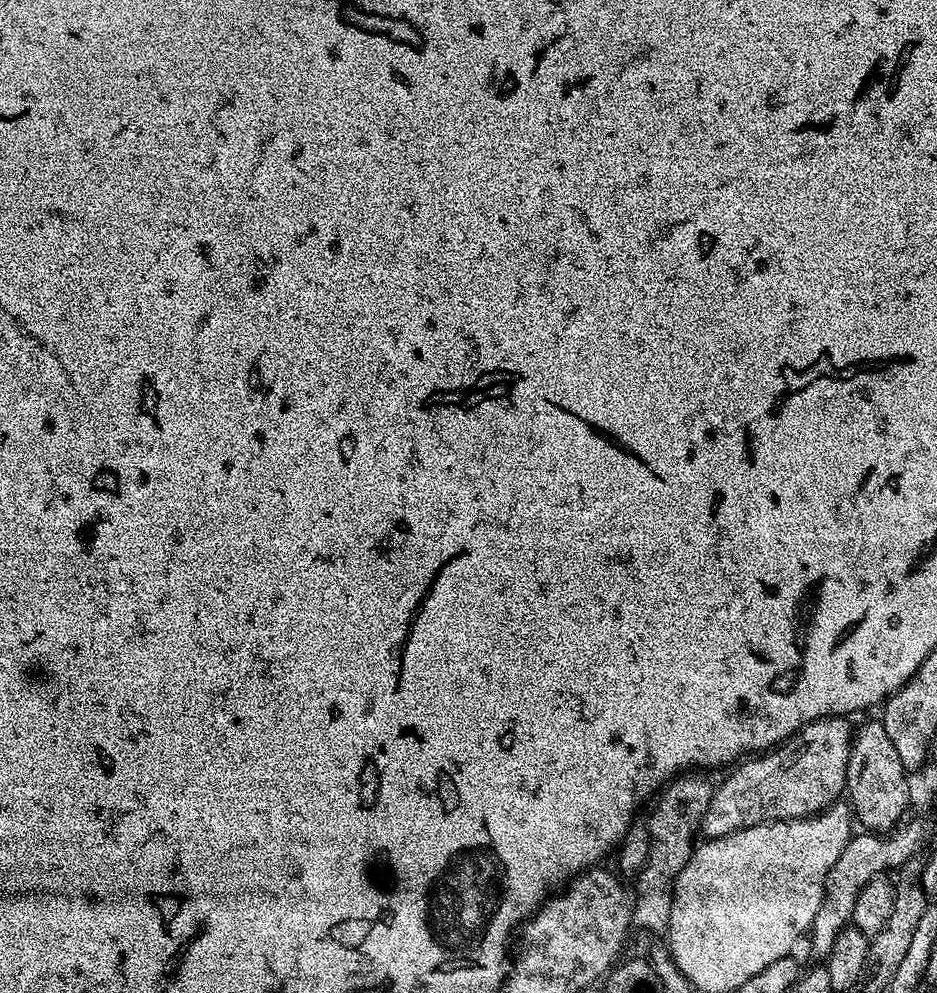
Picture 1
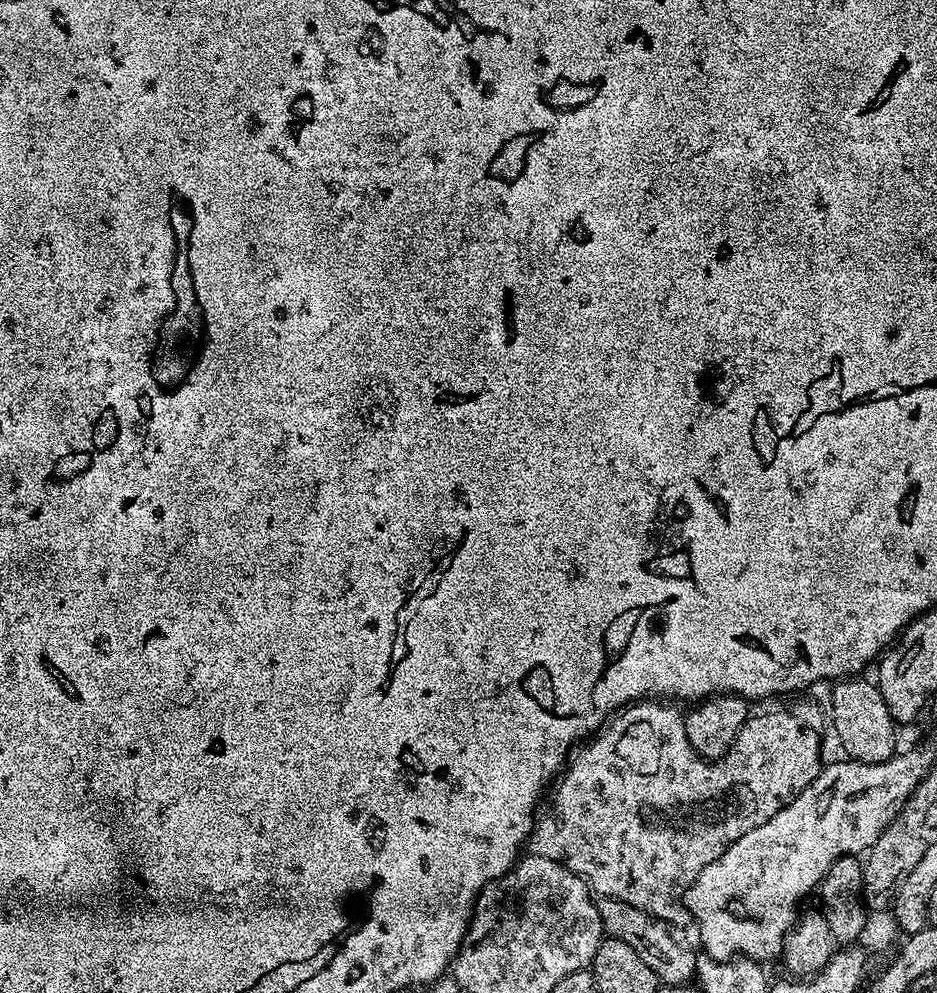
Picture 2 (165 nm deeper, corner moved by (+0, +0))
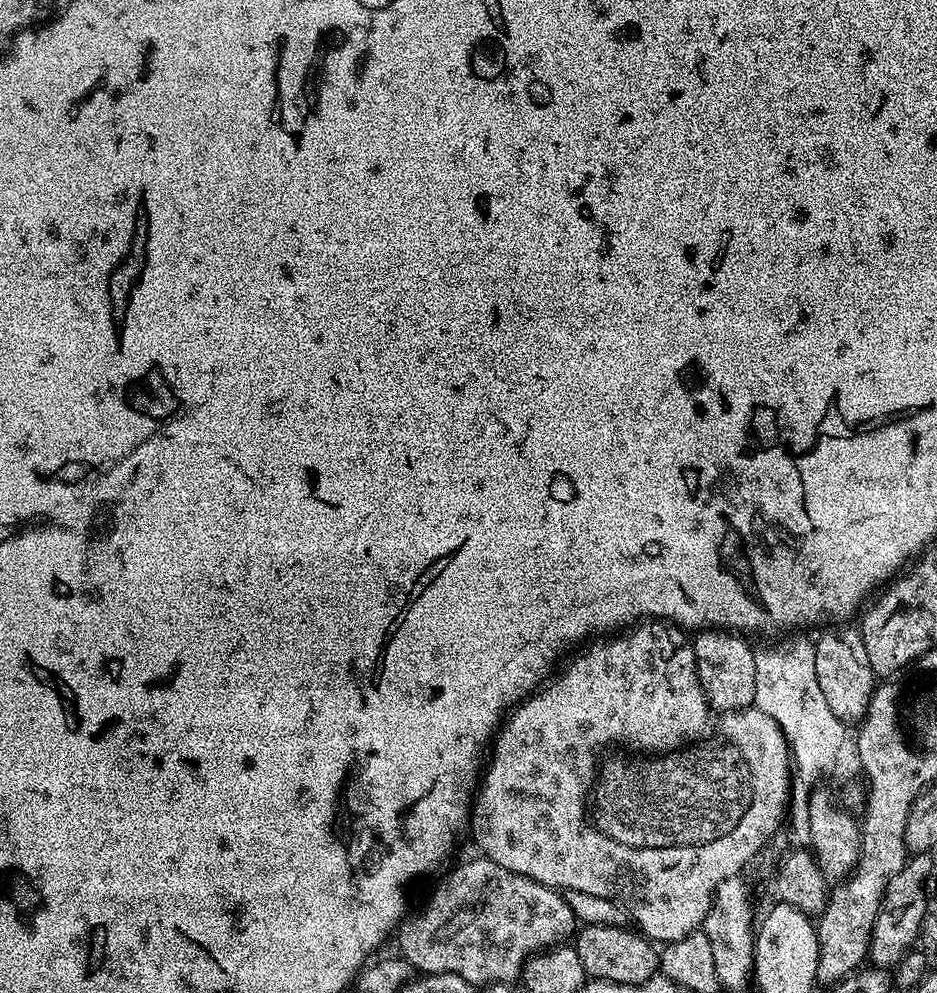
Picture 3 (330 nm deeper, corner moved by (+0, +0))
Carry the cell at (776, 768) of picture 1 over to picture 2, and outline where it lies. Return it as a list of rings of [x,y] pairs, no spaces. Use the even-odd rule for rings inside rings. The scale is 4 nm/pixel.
[[[649,698],[630,704],[627,708],[621,708],[615,716],[609,719],[601,731],[595,733],[587,742],[581,743],[571,753],[566,767],[555,781],[556,793],[552,796],[552,809],[544,817],[541,815],[535,821],[530,837],[530,852],[531,855],[545,856],[554,862],[564,864],[574,874],[584,877],[588,882],[588,887],[597,897],[613,896],[622,902],[630,902],[630,906],[638,906],[638,910],[646,910],[650,915],[662,918],[671,924],[687,925],[690,917],[683,898],[688,892],[688,887],[694,882],[694,878],[698,878],[698,874],[702,874],[702,870],[706,870],[706,866],[710,866],[710,862],[714,862],[714,858],[721,856],[731,844],[738,842],[742,834],[750,834],[750,830],[774,818],[778,810],[782,810],[793,798],[802,794],[802,790],[806,790],[806,786],[810,786],[810,782],[814,782],[814,778],[820,773],[822,759],[820,760],[818,738],[820,736],[811,728],[807,728],[791,711],[786,710],[786,712],[764,712],[761,716],[749,715],[742,730],[738,730],[738,738],[734,738],[728,753],[721,756],[719,760],[706,760],[692,749],[686,738],[685,713],[671,706],[676,707],[671,703]]]

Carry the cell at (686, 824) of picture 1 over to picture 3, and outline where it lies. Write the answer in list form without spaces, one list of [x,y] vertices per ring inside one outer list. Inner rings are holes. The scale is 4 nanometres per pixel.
[[[700,630],[695,633],[694,639],[692,640],[692,653],[696,656],[696,677],[700,683],[700,688],[704,691],[705,698],[708,699],[709,704],[718,712],[736,712],[740,708],[751,708],[755,702],[754,700],[754,678],[755,678],[755,656],[753,646],[747,644],[743,635],[737,634],[732,630]]]

